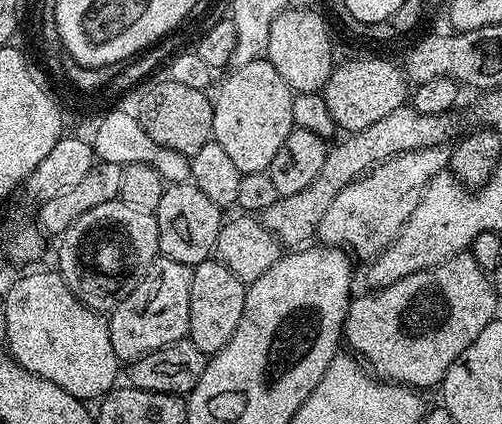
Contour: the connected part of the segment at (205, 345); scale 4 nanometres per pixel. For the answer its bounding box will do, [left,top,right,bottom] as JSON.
[187,258,245,354]

